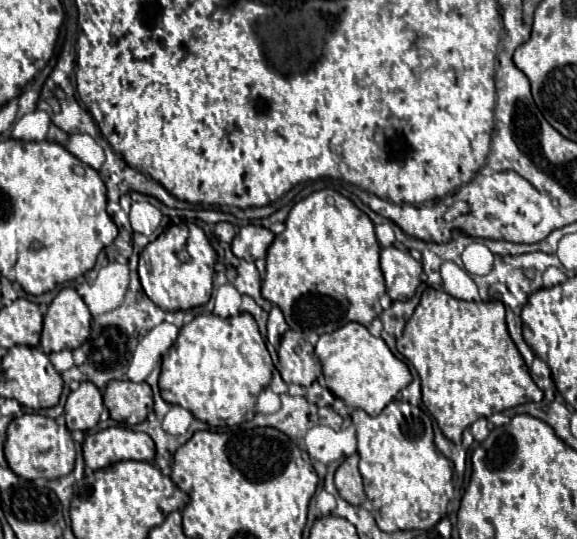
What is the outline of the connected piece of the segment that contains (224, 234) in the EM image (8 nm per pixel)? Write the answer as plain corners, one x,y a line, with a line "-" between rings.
219,222
215,226
215,234
219,240
223,240
225,244
231,244
231,240
235,238
235,228
229,222

